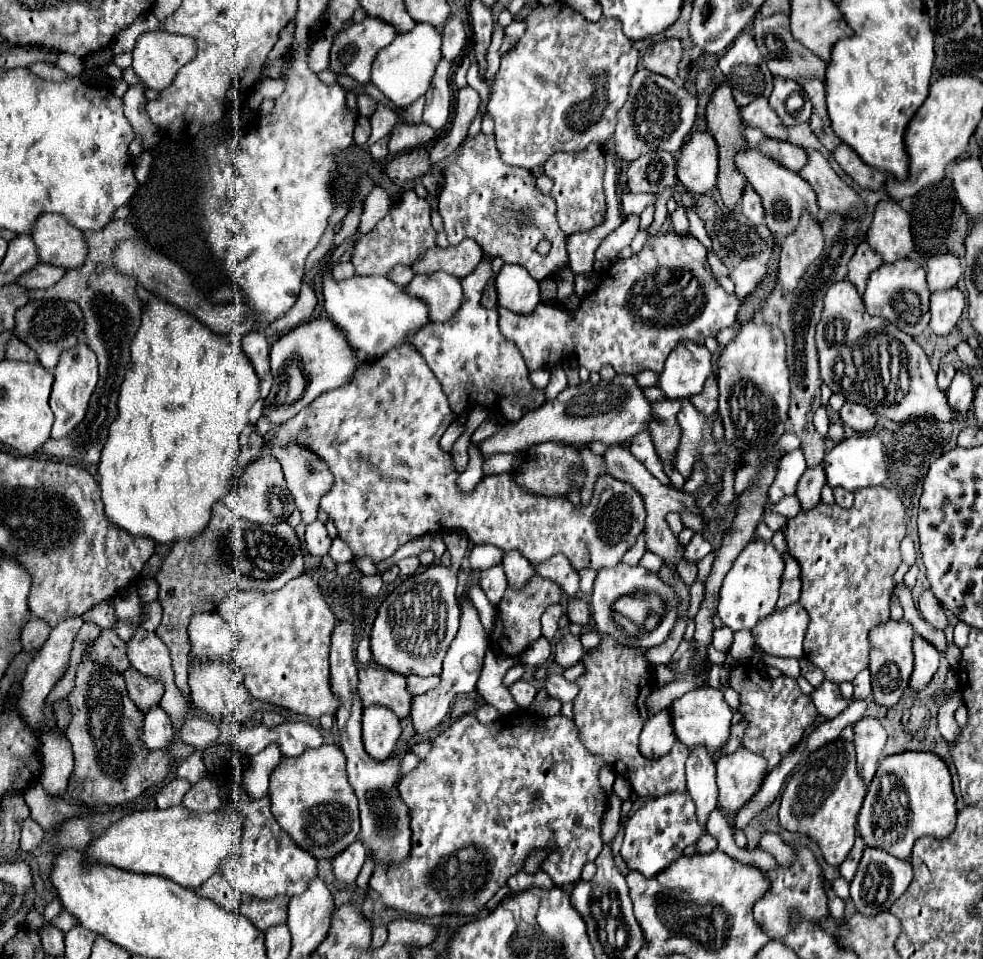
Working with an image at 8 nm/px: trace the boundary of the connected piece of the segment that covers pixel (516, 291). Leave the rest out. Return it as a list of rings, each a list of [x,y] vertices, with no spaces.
[[[503,265],[495,283],[501,307],[509,307],[515,313],[527,315],[539,303],[537,281],[519,265]]]

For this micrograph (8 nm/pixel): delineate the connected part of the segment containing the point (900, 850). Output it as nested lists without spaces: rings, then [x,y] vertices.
[[[905,751],[905,753],[889,755],[879,763],[877,773],[873,781],[869,783],[869,789],[861,807],[857,829],[867,847],[887,851],[897,859],[909,859],[911,847],[919,837],[929,835],[935,839],[945,839],[955,829],[955,819],[957,819],[957,807],[955,807],[955,795],[951,789],[951,775],[947,765],[933,753]]]

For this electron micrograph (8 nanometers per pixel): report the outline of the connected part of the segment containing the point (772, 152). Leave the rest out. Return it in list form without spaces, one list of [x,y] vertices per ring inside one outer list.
[[[765,139],[757,145],[759,151],[765,151],[767,157],[773,157],[775,163],[783,165],[785,169],[791,169],[791,171],[799,171],[807,157],[805,157],[805,149],[803,147],[795,147],[793,143],[787,143],[787,141],[773,141],[773,139]]]

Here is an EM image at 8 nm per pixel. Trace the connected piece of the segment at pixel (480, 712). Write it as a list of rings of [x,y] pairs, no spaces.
[[[481,705],[481,707],[477,709],[475,717],[477,717],[483,725],[489,725],[489,723],[493,723],[499,715],[497,715],[497,711],[495,711],[491,705]]]

